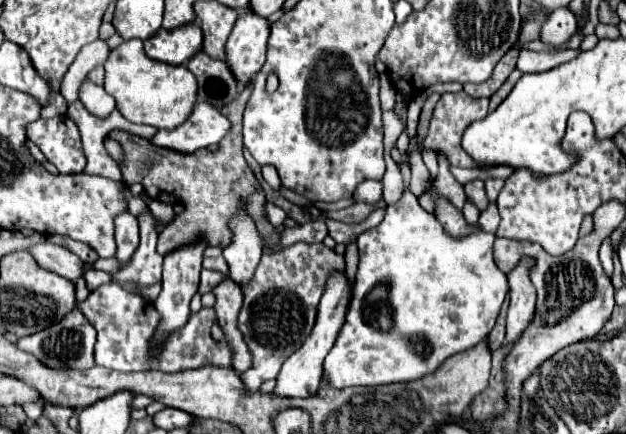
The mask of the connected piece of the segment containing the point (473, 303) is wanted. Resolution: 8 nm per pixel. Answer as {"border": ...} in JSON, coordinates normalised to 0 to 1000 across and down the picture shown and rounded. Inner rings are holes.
{"border":[[[637,376],[637,389],[641,389],[641,403],[644,403],[644,426],[647,426],[641,459],[615,482],[615,500],[612,500],[612,509],[602,523],[577,537],[573,551],[570,551],[570,565],[573,565],[573,624],[570,624],[570,638],[567,638],[564,684],[561,684],[561,698],[558,698],[551,749],[548,749],[548,758],[545,758],[532,804],[529,804],[529,813],[519,823],[519,841],[516,841],[516,864],[522,869],[522,882],[532,896],[548,896],[548,892],[561,892],[561,887],[599,892],[599,887],[615,887],[615,882],[650,882],[650,878],[660,878],[660,873],[673,873],[682,859],[692,859],[714,823],[720,823],[727,813],[740,813],[740,809],[759,800],[765,786],[778,781],[781,763],[791,749],[797,712],[800,712],[800,703],[804,703],[804,694],[807,694],[807,684],[813,675],[810,634],[800,629],[800,620],[794,620],[794,611],[788,601],[791,541],[788,537],[759,537],[759,541],[746,541],[740,551],[717,546],[708,532],[708,523],[695,509],[695,500],[688,491],[682,491],[669,472],[669,454],[660,449],[657,426],[653,426],[653,417],[657,417],[653,380],[650,376]],[[663,800],[679,800],[679,823]]]}

